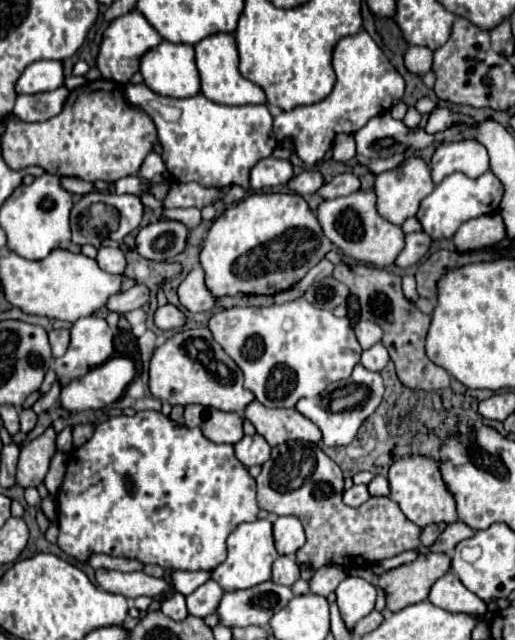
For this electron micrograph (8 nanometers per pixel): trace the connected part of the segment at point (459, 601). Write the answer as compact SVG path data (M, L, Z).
M452 572L444 574L434 582L428 600L448 612L468 612L468 614L486 612L486 602L480 600L474 592L470 592Z

